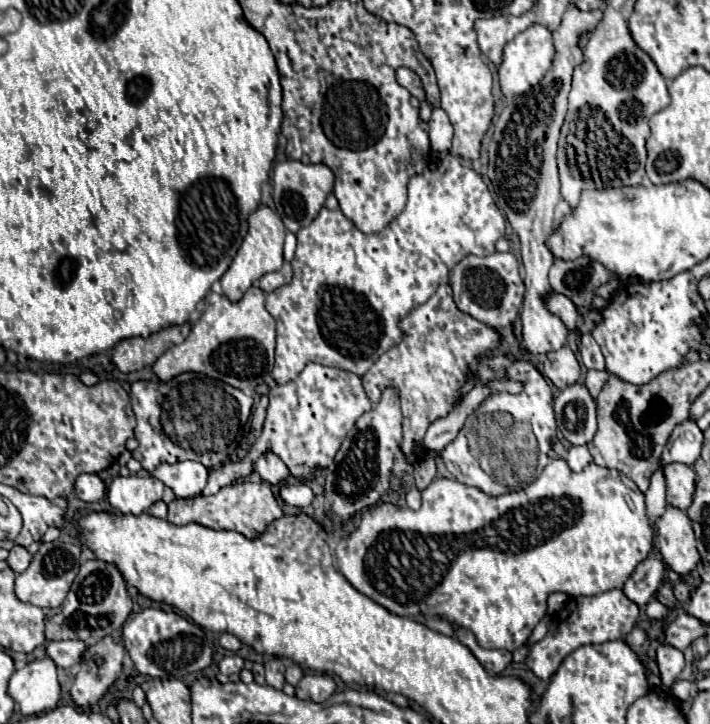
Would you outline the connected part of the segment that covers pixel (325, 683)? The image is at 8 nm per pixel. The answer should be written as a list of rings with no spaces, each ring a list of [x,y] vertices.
[[[305,674],[297,684],[297,698],[325,702],[335,690],[337,684],[329,674]]]

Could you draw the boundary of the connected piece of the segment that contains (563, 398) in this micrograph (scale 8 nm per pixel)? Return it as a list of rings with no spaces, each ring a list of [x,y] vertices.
[[[583,382],[565,388],[555,398],[557,428],[571,444],[589,444],[597,430],[597,402]]]

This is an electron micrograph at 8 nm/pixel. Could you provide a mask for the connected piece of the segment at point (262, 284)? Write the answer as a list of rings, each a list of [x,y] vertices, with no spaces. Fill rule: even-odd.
[[[285,262],[281,270],[271,272],[271,274],[265,274],[265,276],[259,280],[259,288],[261,288],[265,294],[269,294],[271,290],[277,290],[279,286],[285,286],[287,282],[291,282],[291,278],[293,278],[291,264]]]

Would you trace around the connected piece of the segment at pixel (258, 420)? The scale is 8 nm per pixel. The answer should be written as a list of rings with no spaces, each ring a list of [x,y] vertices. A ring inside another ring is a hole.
[[[261,396],[261,402],[259,402],[259,406],[257,406],[257,410],[253,412],[253,418],[251,418],[251,428],[253,430],[261,430],[263,428],[265,412],[267,412],[267,396]]]

